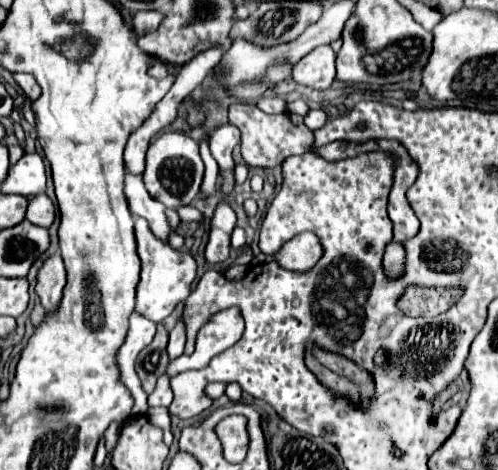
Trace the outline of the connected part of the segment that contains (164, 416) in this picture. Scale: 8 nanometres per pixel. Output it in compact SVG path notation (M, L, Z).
M150 408L146 416L150 418L150 422L154 426L158 426L164 432L164 442L170 444L172 442L172 432L170 432L170 412L168 412L168 408Z

